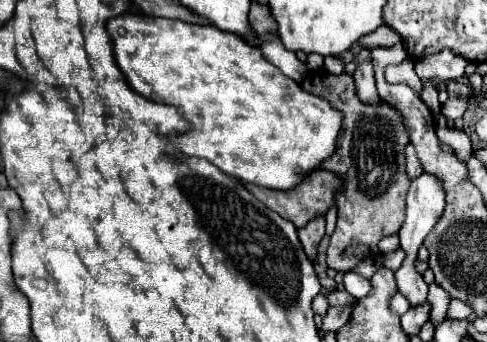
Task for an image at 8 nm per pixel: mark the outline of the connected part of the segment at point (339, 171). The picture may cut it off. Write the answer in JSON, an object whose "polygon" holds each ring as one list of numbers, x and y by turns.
{"polygon":[[324,74,322,80,314,78,314,82,308,80,302,82,302,86,306,86,312,94,326,98,332,108,340,110,348,120,348,128,338,134,334,154,320,164,322,170,330,170,342,180,336,192,338,224,330,238,326,260,328,268,346,272,364,258,376,256,380,252,378,242,384,236,397,234,404,224,406,192,410,186,410,178,404,170,404,148,408,144,408,134,404,130,402,116,386,102,382,102,382,108,362,104,356,98,354,80,348,74]]}

